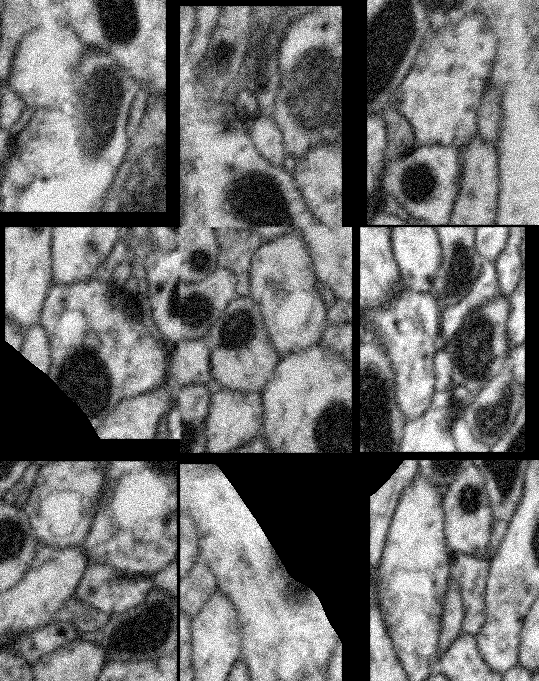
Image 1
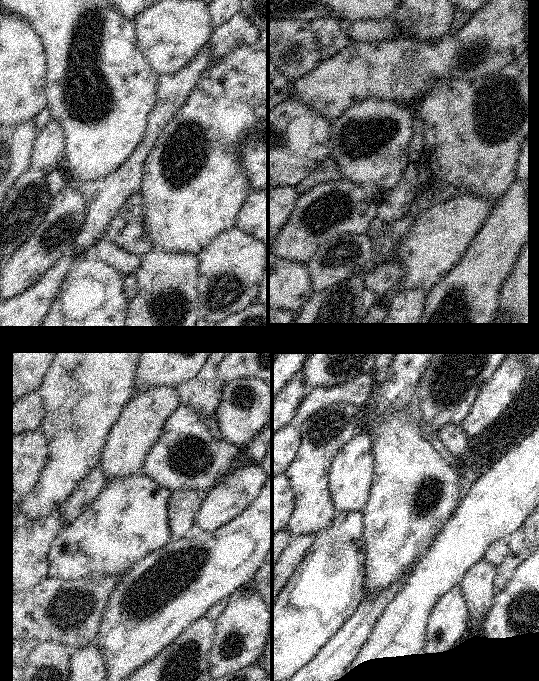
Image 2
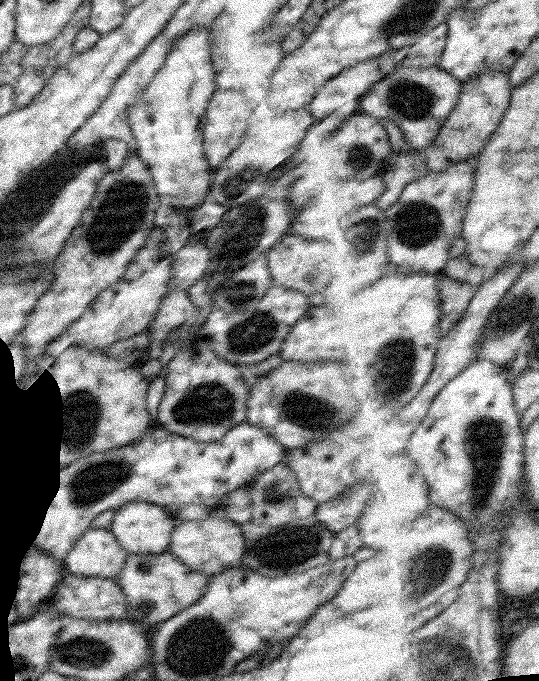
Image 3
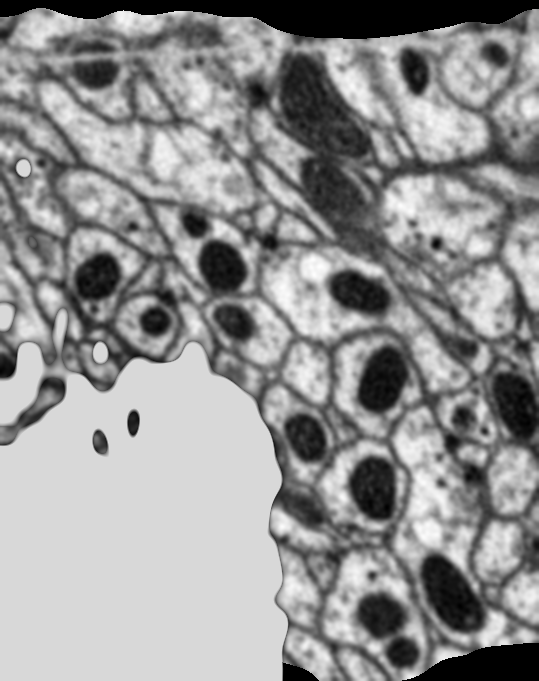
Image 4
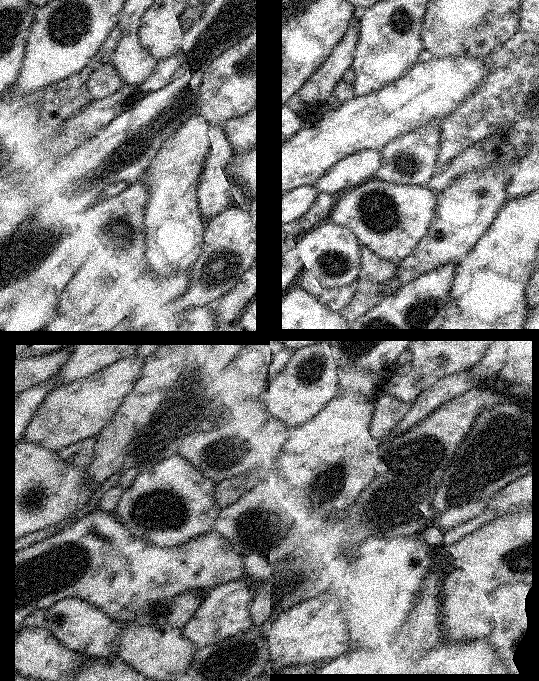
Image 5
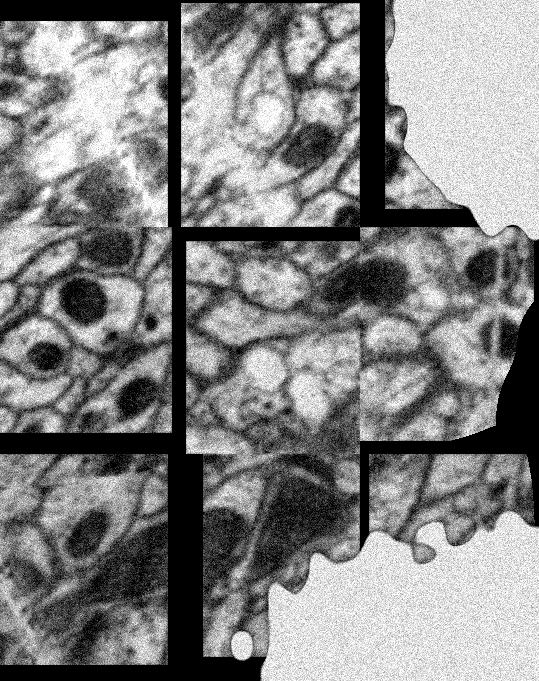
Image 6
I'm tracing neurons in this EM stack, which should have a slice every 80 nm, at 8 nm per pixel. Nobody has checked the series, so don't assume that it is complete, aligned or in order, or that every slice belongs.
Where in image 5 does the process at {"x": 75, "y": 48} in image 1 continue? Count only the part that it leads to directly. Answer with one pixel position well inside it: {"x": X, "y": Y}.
{"x": 311, "y": 632}

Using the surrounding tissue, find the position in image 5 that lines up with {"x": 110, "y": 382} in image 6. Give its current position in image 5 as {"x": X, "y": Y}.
{"x": 399, "y": 291}

